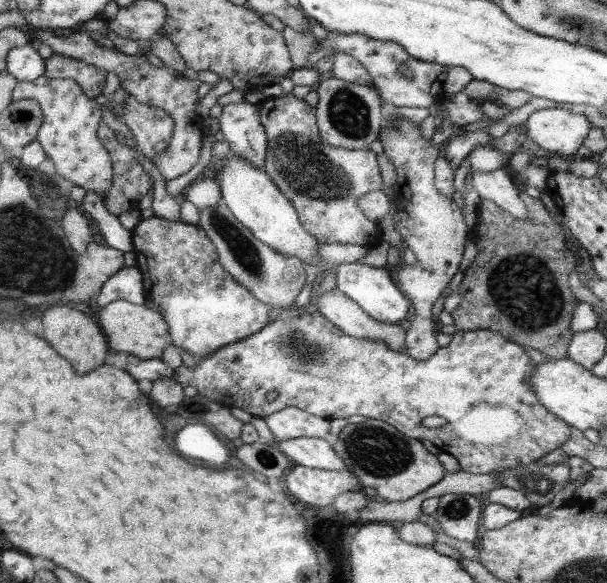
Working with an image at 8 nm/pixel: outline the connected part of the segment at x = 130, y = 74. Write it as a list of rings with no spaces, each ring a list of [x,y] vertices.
[[[40,29],[31,33],[31,40],[34,44],[45,43],[58,54],[66,55],[79,59],[88,65],[93,65],[103,69],[106,73],[113,72],[121,82],[121,89],[131,95],[137,102],[144,105],[151,105],[163,109],[173,118],[174,131],[172,139],[167,148],[152,159],[153,165],[159,169],[163,179],[170,180],[187,173],[199,161],[203,140],[206,139],[205,131],[207,125],[196,108],[199,104],[198,90],[202,85],[197,79],[189,79],[184,73],[169,67],[153,67],[147,60],[144,53],[126,55],[119,52],[116,48],[110,49],[106,46],[99,46],[93,38],[86,32],[67,32],[47,31]]]

